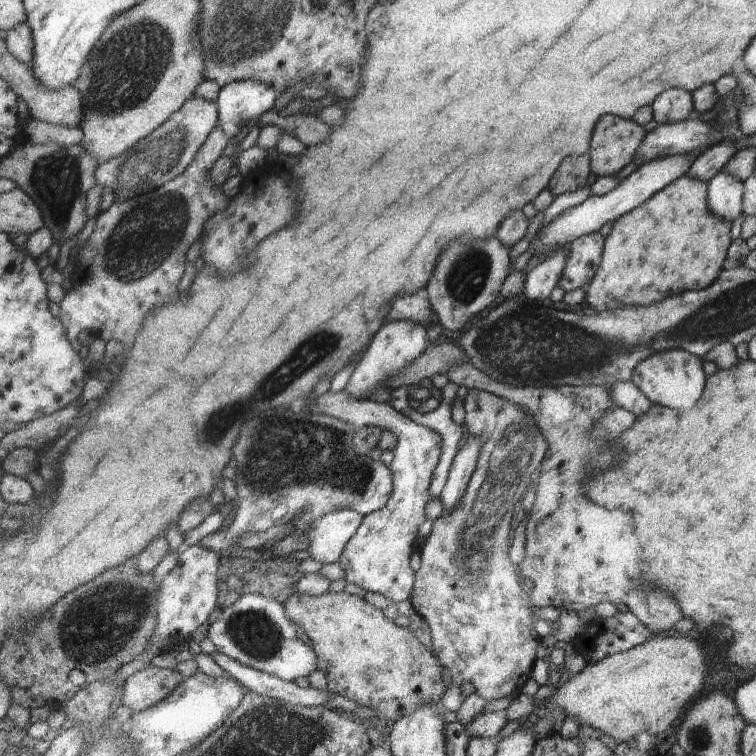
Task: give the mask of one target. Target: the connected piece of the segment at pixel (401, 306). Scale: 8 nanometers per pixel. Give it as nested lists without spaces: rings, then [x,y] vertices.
[[[419,294],[409,296],[399,296],[393,304],[391,304],[388,312],[388,320],[400,321],[403,319],[411,319],[421,323],[429,328],[429,320],[431,320],[431,311],[433,311],[430,300],[421,298]]]

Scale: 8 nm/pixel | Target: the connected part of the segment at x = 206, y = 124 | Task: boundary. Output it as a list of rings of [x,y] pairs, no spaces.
[[[195,97],[187,101],[181,110],[152,135],[139,141],[133,150],[125,151],[121,156],[101,163],[95,171],[96,178],[102,186],[114,191],[113,203],[129,200],[132,196],[153,189],[160,189],[166,182],[181,176],[187,170],[199,149],[218,125],[218,121],[217,103]]]

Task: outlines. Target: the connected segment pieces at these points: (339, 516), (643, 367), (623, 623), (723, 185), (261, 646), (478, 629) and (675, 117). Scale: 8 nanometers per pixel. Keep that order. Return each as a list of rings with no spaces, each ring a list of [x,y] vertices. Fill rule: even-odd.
[[[343,509],[314,521],[307,535],[311,558],[322,564],[340,562],[343,551],[364,520],[364,514],[359,511]]]
[[[683,349],[661,351],[638,362],[630,381],[652,404],[661,404],[671,410],[691,410],[699,400],[705,384],[702,362],[700,357],[693,356]]]
[[[629,611],[594,626],[587,624],[586,630],[571,647],[583,655],[586,665],[636,647],[654,635]]]
[[[725,171],[715,173],[706,182],[706,201],[711,214],[732,222],[742,212],[742,182]]]
[[[247,593],[231,606],[223,608],[220,617],[209,627],[211,647],[223,651],[228,657],[245,666],[266,672],[271,676],[293,681],[309,676],[317,670],[317,653],[312,646],[295,636],[285,607],[279,601],[268,599],[259,593]]]
[[[470,389],[465,398],[466,406],[466,426],[470,435],[480,436],[484,440],[482,453],[478,460],[478,468],[473,473],[471,482],[467,487],[466,493],[462,498],[460,505],[454,509],[445,509],[443,514],[432,523],[432,530],[426,537],[426,542],[421,548],[420,558],[421,566],[417,570],[417,582],[414,586],[414,592],[411,595],[410,602],[417,614],[422,616],[428,623],[431,630],[432,646],[435,650],[435,656],[438,657],[442,666],[447,668],[447,673],[451,680],[458,686],[465,683],[473,683],[476,692],[485,700],[498,701],[507,697],[513,697],[520,694],[525,683],[531,679],[533,674],[533,664],[537,660],[537,648],[541,644],[540,634],[535,628],[533,616],[531,615],[531,606],[533,606],[532,596],[523,590],[523,576],[520,574],[519,565],[511,560],[511,547],[515,544],[516,528],[515,514],[519,514],[520,502],[527,498],[527,490],[536,486],[537,475],[546,460],[547,451],[550,446],[542,434],[542,430],[535,422],[534,416],[523,407],[517,406],[514,402],[501,398],[496,394],[482,391],[479,389]]]
[[[665,90],[650,104],[652,119],[658,125],[684,121],[689,118],[692,106],[692,96],[686,90]]]

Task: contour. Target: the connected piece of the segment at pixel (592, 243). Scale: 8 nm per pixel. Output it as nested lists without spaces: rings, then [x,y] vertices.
[[[594,232],[572,242],[568,247],[567,266],[561,275],[558,286],[566,292],[584,288],[594,281],[606,246],[606,237]]]

